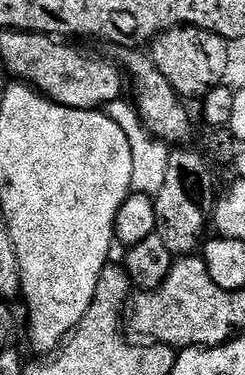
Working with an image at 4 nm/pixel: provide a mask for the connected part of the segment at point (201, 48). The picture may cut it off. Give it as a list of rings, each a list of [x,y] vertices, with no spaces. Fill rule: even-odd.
[[[176,26],[164,31],[151,43],[150,57],[158,72],[170,80],[181,99],[199,99],[225,81],[224,77],[228,74],[228,46],[229,39],[209,30],[200,30],[196,26]]]

